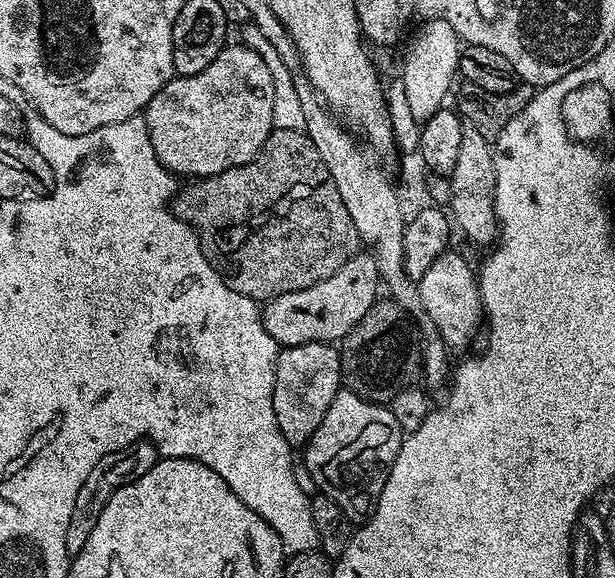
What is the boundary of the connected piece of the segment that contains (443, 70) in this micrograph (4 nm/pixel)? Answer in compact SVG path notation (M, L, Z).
M427 19L424 23L406 50L400 73L412 116L418 122L430 120L435 113L441 111L442 102L449 90L451 93L454 74L456 76L459 71L462 49L462 42L448 22L443 19Z

